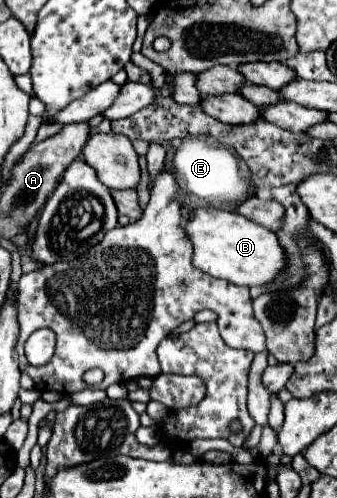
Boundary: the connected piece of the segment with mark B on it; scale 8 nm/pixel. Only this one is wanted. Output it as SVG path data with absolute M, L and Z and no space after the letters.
M213 207L197 209L187 221L185 231L193 241L193 265L217 279L225 279L239 287L263 287L283 279L287 257L277 235L239 213Z

